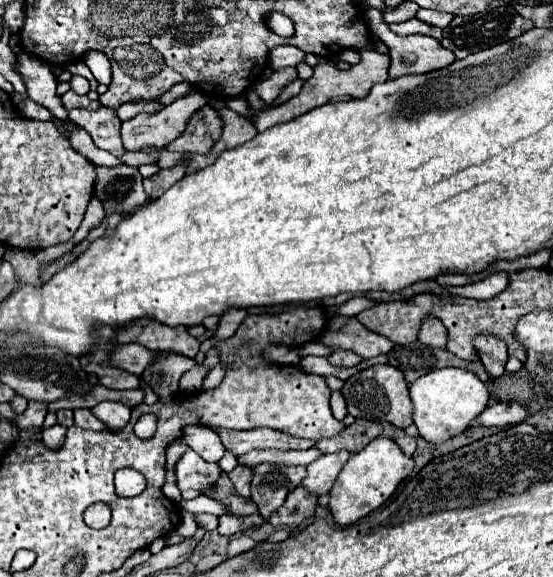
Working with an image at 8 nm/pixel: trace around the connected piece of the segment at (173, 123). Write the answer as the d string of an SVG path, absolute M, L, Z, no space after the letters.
M191 91L187 97L177 99L155 115L141 113L124 121L120 129L123 147L127 151L139 151L145 145L165 147L175 137L179 137L179 133L183 133L191 113L201 109L201 105L207 105L207 97L199 91Z

